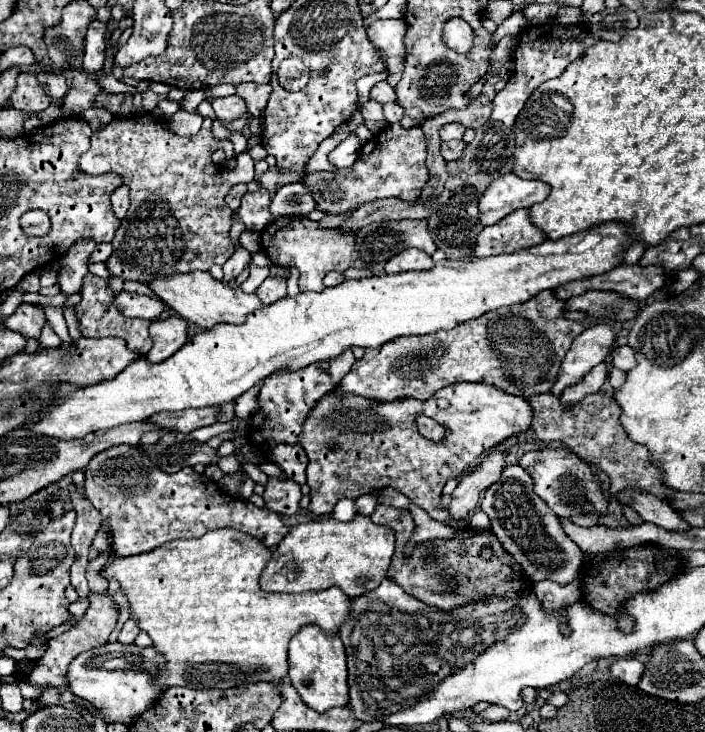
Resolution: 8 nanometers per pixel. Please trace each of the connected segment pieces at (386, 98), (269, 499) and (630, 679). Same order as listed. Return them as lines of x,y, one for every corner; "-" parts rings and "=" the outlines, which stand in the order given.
379,81
377,85
373,85
371,89
371,99
377,103
391,103
395,101
395,91
391,89
391,85
387,81
=
269,477
269,483
263,493
267,509
279,513
279,515
293,515
299,509
301,501
301,487
291,479
275,479
=
617,659
613,665
611,665
611,675
623,683
629,683
629,685
637,685
643,677
643,671
645,671
645,663
637,661
637,659

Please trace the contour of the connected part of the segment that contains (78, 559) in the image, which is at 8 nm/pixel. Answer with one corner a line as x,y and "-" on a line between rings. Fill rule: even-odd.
71,489
71,501
73,501
73,509
77,511
77,523
71,533
71,547
75,551
75,563
71,565
71,585
77,589
79,597
87,597
89,595
89,587
87,587
87,579
85,579
85,569
89,563
87,551
89,551
89,545
91,545
95,533
99,531
101,515
89,503
89,499
83,497
75,489

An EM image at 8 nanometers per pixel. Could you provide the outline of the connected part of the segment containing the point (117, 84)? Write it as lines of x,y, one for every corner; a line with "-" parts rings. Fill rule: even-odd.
105,73
99,77
99,85
101,85
101,87
107,91
107,93
130,92
132,95
137,93
136,87
121,83
121,81
117,81
115,77
111,77
111,75
105,75

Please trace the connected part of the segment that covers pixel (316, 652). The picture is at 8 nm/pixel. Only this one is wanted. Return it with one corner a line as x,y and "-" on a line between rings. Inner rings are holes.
307,625
289,643
289,679
299,691
305,705
317,713
329,711
329,707
343,707
349,703
347,685
347,655
341,639
327,637
317,625

